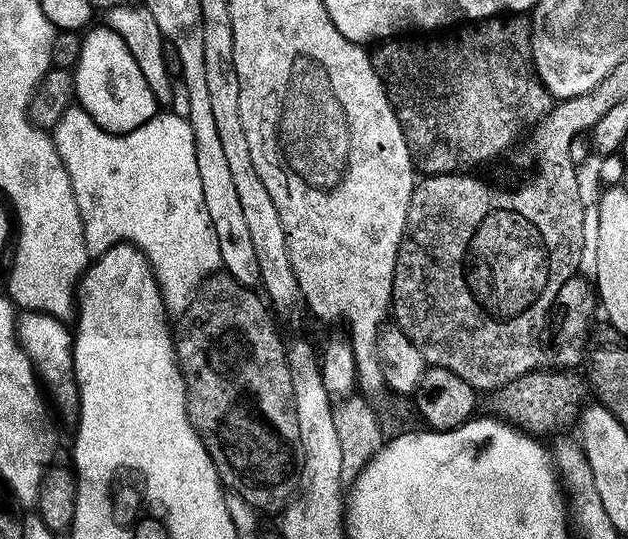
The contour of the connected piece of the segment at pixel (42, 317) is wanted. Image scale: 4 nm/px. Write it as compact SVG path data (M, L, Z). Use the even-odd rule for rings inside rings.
M25 310L17 318L17 337L20 346L32 361L37 378L45 387L53 406L66 417L70 425L75 424L80 411L80 389L76 381L71 330L61 318L48 313Z

